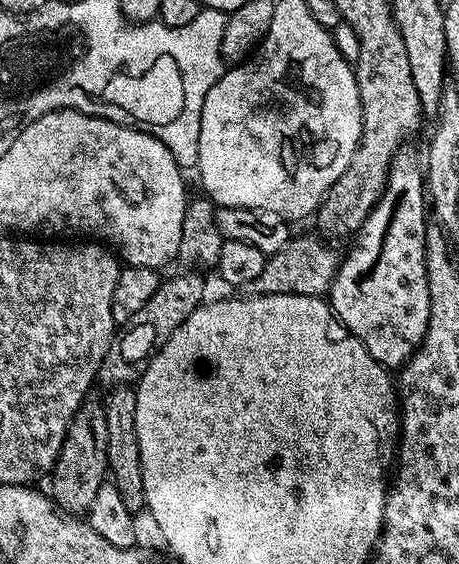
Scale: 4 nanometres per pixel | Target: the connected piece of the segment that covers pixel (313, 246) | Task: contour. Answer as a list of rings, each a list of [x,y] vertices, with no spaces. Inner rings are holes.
[[[293,235],[282,250],[271,253],[265,259],[262,270],[254,282],[243,285],[242,292],[249,296],[318,296],[323,297],[331,289],[336,272],[340,268],[341,253],[336,253],[331,243],[319,235]]]

